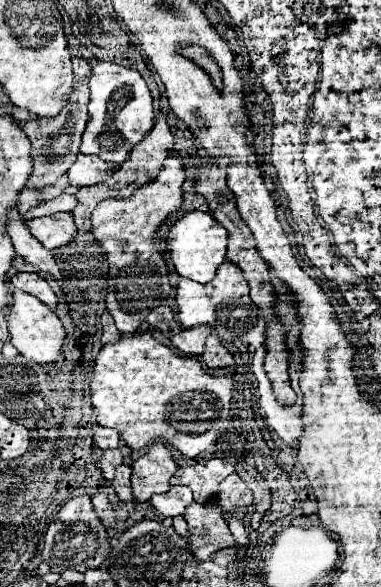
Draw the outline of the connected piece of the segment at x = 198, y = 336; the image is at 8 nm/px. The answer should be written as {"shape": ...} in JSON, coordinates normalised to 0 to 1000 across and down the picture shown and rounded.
{"shape":[[[549,555],[496,559],[496,562],[480,562],[454,572],[454,589],[465,589],[475,600],[525,606],[538,596],[538,579],[549,569],[554,569]]]}

